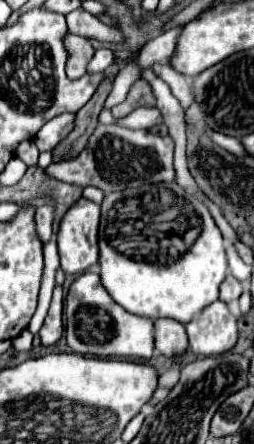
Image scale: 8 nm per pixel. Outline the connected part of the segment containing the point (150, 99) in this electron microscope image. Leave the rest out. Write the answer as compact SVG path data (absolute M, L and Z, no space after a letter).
M145 79L137 81L137 83L131 87L127 99L125 99L121 105L113 107L111 113L113 113L113 117L123 117L123 115L131 113L133 109L137 109L139 105L155 105L155 97L153 97L151 87L149 87L149 83L147 83Z

